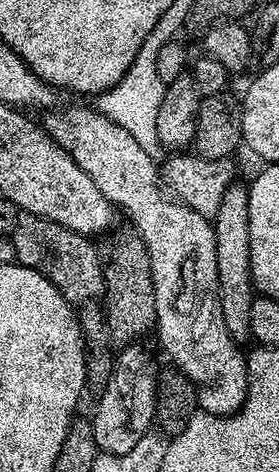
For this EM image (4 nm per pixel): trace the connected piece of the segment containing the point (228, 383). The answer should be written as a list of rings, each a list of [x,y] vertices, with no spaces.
[[[73,106],[70,110],[47,115],[45,122],[43,121],[43,129],[73,157],[75,164],[79,164],[79,168],[83,168],[87,176],[91,176],[91,180],[95,180],[95,188],[99,188],[99,192],[103,192],[106,200],[118,211],[123,210],[129,217],[126,219],[140,232],[147,248],[147,256],[151,260],[157,309],[155,334],[156,337],[161,337],[161,346],[165,349],[166,356],[173,361],[170,363],[193,382],[197,389],[198,407],[206,414],[234,414],[236,410],[240,410],[245,397],[249,395],[249,363],[242,347],[233,339],[223,320],[212,221],[199,216],[199,212],[187,208],[167,193],[158,163],[153,163],[154,155],[146,152],[139,140],[135,140],[135,136],[127,132],[127,128],[119,128],[119,124],[112,122],[106,114],[93,108],[84,110],[81,106]]]

